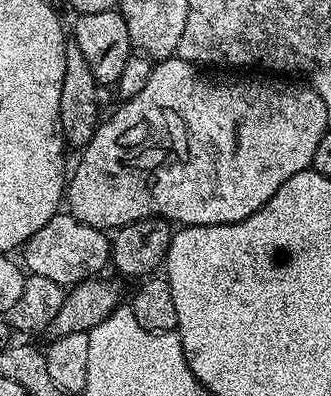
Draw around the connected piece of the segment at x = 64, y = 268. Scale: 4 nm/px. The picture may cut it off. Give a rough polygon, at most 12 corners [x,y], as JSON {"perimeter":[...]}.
{"perimeter":[[59,211],[22,246],[35,277],[73,287],[111,264],[111,238]]}

